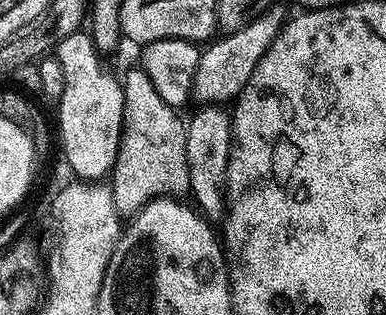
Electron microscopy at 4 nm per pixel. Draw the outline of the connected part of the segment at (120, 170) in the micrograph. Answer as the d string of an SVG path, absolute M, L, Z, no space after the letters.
M134 67L126 71L123 76L121 142L111 170L113 198L118 213L136 215L159 197L177 199L182 196L180 193L189 193L187 121L181 115L163 103L159 91L155 91L155 83L147 79L144 69Z

